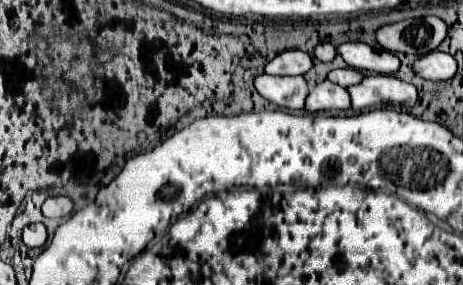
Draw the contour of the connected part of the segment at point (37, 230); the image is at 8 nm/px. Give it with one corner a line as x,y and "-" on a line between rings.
31,223
23,229
23,243
27,247
43,247
47,241
47,229
43,223

